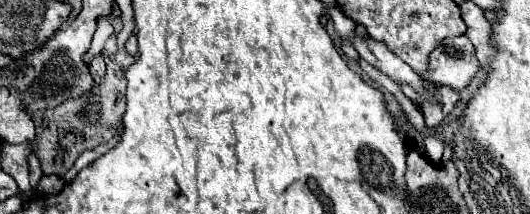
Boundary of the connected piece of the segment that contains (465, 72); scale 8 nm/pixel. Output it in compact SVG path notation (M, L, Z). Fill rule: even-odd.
M460 35L444 39L430 53L430 71L422 77L462 91L466 85L470 85L478 69L480 63L476 59L474 45L466 35Z

